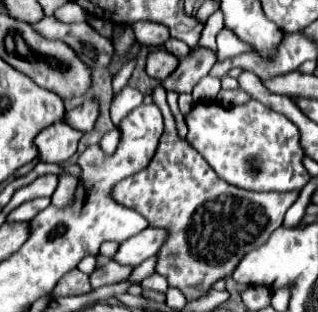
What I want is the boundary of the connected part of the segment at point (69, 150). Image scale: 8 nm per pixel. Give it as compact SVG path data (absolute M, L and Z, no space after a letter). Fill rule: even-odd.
M57 121L35 137L35 147L39 149L37 157L43 163L65 163L77 153L79 139L79 131L63 125L63 121Z

